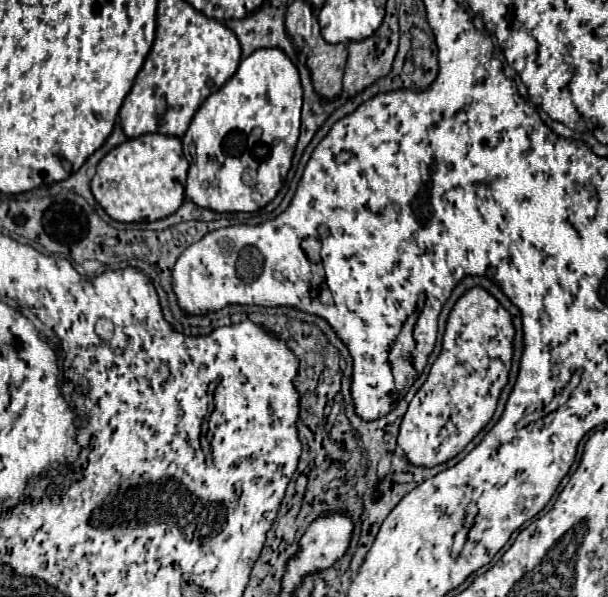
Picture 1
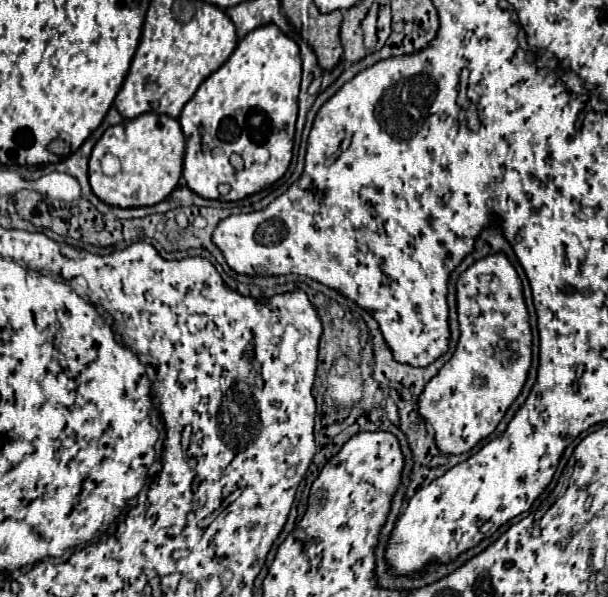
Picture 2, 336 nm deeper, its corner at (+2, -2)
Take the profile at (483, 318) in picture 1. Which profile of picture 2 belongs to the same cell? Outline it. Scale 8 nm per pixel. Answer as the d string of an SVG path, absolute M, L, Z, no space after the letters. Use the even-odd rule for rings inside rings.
M503 252L485 256L471 264L457 282L457 312L461 324L461 338L451 360L429 380L419 398L419 412L435 430L437 446L447 454L463 454L485 440L503 420L507 408L521 394L531 368L531 326L523 298L523 286L517 270Z

